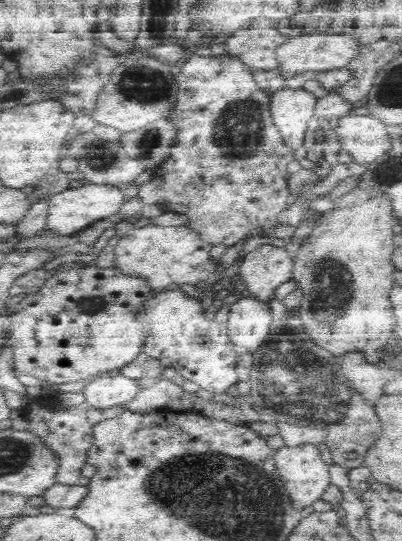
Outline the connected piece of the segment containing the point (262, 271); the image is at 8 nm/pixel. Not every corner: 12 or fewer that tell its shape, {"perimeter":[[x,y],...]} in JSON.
{"perimeter":[[258,246],[236,274],[254,300],[270,304],[292,280],[285,248]]}

